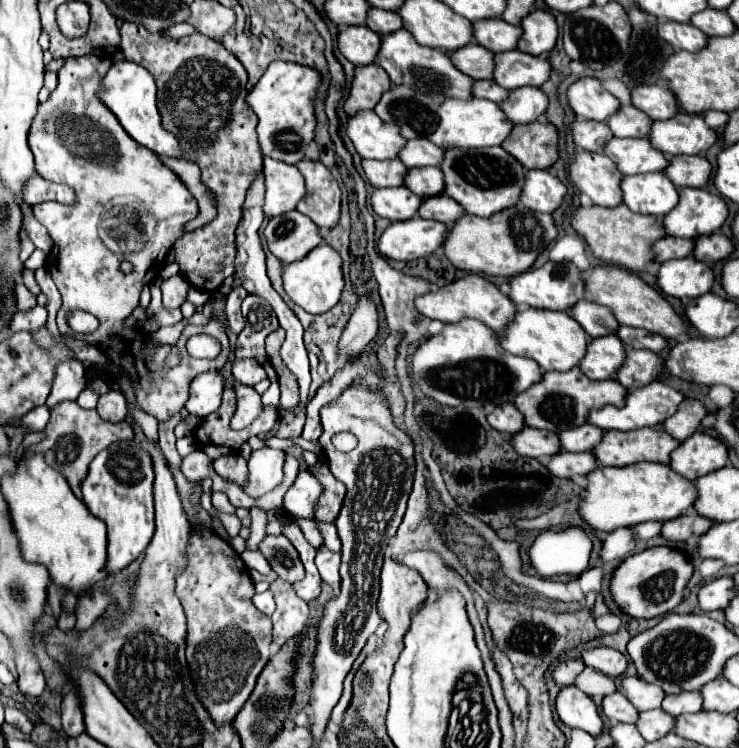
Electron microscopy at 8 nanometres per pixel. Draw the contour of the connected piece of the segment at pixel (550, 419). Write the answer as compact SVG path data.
M573 367L565 373L545 373L541 381L533 383L529 387L529 391L521 393L515 397L515 405L519 407L519 411L525 417L525 425L535 427L535 429L547 429L547 431L565 431L565 429L573 429L583 425L587 419L585 415L595 409L595 407L603 407L603 405L623 405L627 389L621 387L621 383L617 383L615 379L605 379L605 381L589 381L579 367Z

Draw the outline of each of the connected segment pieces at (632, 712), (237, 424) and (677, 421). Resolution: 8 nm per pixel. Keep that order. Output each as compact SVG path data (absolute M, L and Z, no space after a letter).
M621 691L605 695L601 709L613 723L635 723L637 715L639 715L637 709L633 707L633 703Z
M235 383L233 389L235 389L239 399L237 399L237 411L231 417L231 427L233 429L243 429L259 415L263 403L261 403L261 395L253 387L249 387L249 385Z
M683 399L679 409L675 411L675 415L671 415L663 429L665 433L669 433L673 439L677 441L683 441L687 439L699 425L699 421L707 415L707 409L703 407L701 401L697 399Z

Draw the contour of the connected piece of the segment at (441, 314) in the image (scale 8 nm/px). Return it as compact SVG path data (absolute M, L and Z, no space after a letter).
M467 275L463 279L447 283L445 287L441 287L437 291L429 291L425 295L419 295L415 299L415 307L421 315L425 315L429 319L453 323L453 321L461 321L465 317L471 317L471 319L485 323L493 331L497 331L499 327L505 327L517 311L515 305L511 303L511 299L507 295L503 295L497 285L493 285L489 279L485 279L481 275Z

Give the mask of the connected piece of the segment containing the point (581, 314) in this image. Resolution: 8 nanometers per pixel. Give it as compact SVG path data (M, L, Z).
M587 299L577 301L569 309L569 315L585 329L589 337L603 337L603 335L615 333L619 327L617 319L611 315L607 307L599 307L597 303L591 303Z

